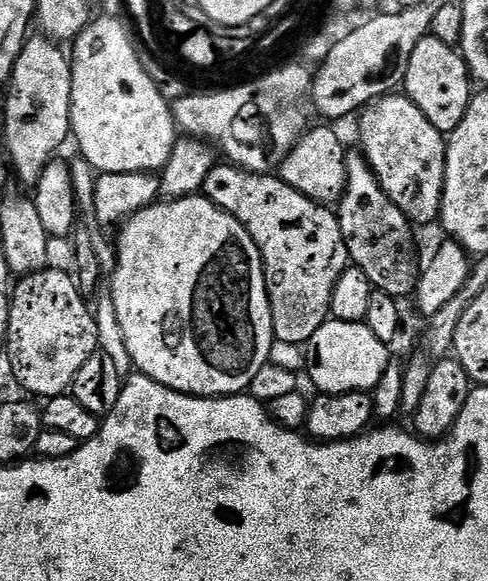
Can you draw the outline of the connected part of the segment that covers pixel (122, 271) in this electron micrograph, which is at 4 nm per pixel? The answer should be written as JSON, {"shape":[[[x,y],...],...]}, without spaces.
{"shape":[[[203,194],[188,195],[184,199],[170,199],[151,203],[138,213],[125,219],[119,228],[120,240],[115,240],[117,253],[117,271],[110,278],[114,307],[117,309],[118,324],[122,327],[126,349],[132,358],[135,370],[141,375],[148,375],[154,381],[166,385],[171,391],[181,391],[183,395],[197,397],[223,397],[238,395],[249,390],[248,387],[260,375],[264,366],[269,366],[271,349],[274,342],[272,334],[272,310],[266,289],[264,262],[258,245],[250,233],[233,215],[226,213],[218,205],[211,203]]]}

